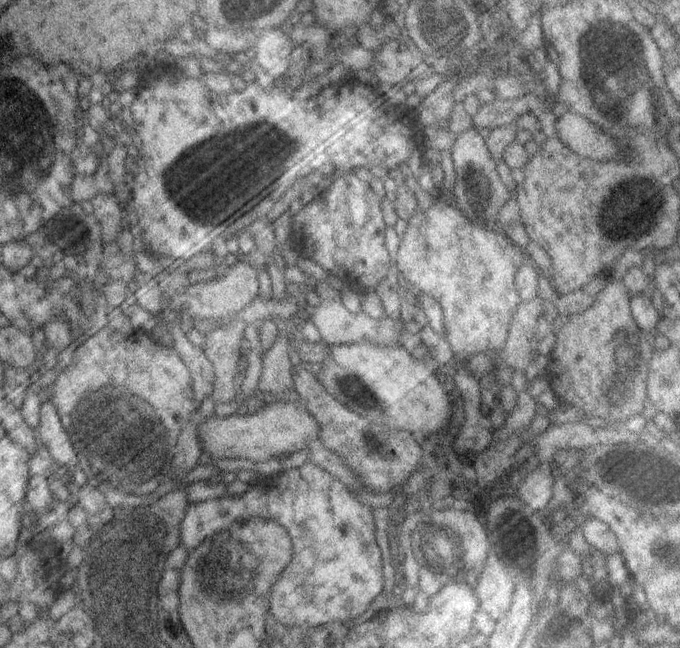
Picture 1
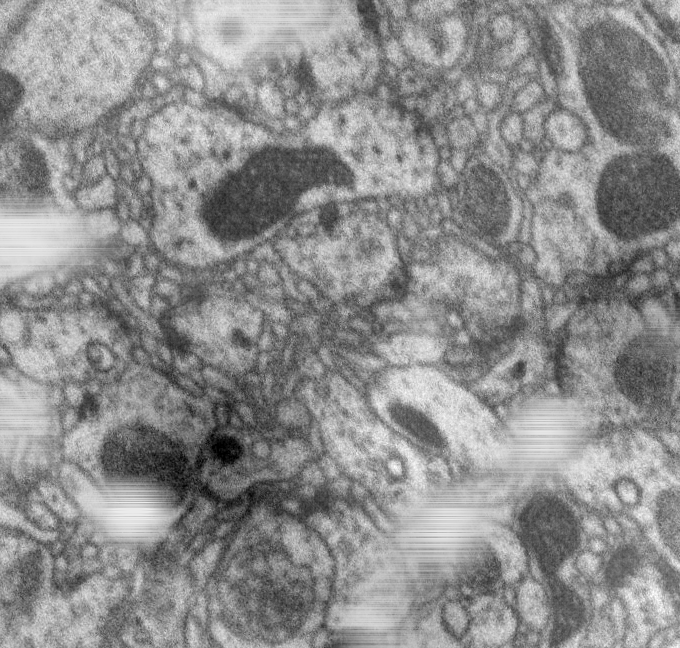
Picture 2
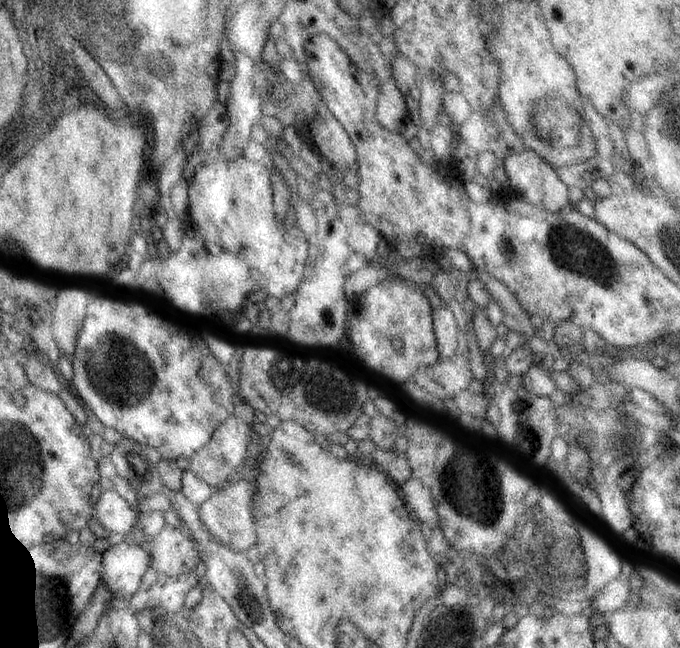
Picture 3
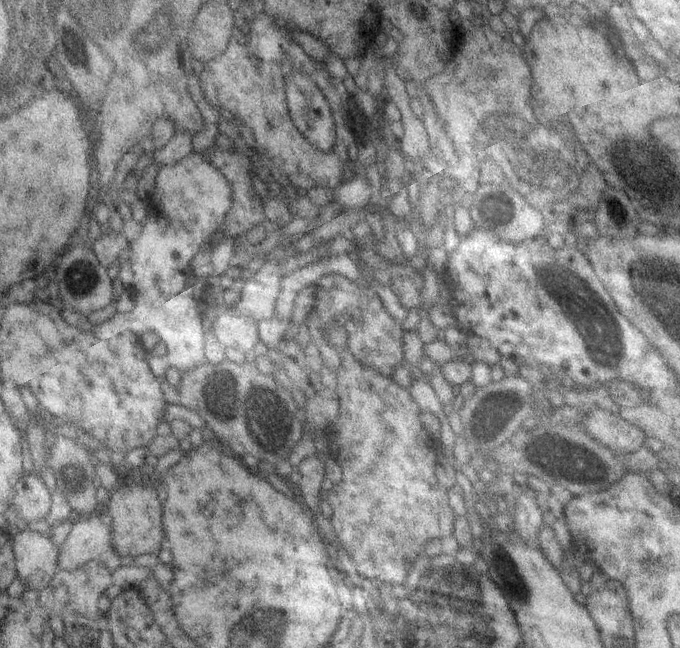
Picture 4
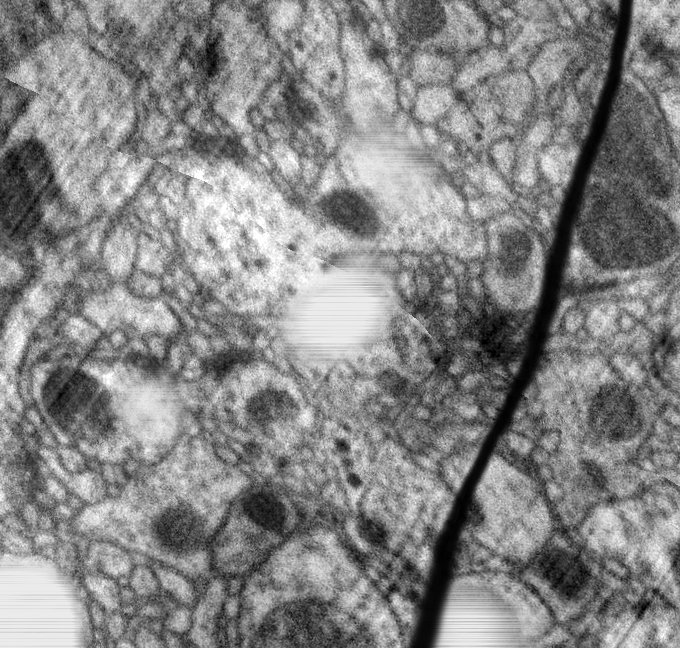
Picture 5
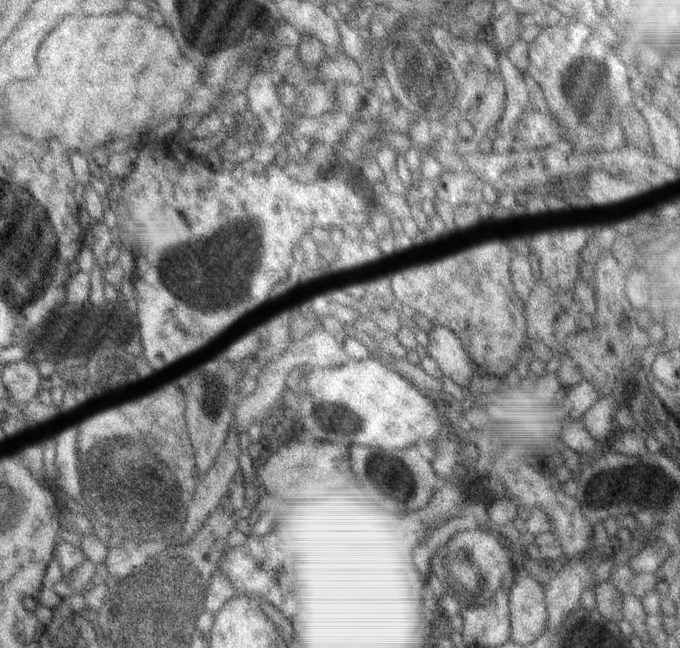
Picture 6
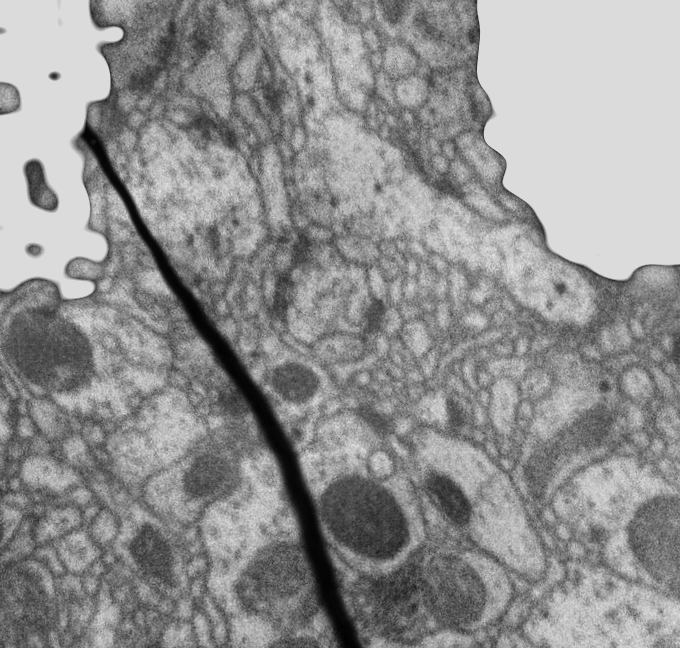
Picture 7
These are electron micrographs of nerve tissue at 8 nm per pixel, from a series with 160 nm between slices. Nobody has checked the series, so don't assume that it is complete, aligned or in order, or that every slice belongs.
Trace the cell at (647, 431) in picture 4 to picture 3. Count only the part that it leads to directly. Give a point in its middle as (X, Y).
(636, 373)

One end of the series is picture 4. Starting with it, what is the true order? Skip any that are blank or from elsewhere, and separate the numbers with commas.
4, 3, 7, 5, 2, 1, 6

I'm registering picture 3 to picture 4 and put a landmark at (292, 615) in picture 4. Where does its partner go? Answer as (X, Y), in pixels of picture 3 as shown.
(385, 597)

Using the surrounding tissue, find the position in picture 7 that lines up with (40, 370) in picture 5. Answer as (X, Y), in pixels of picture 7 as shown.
(7, 315)

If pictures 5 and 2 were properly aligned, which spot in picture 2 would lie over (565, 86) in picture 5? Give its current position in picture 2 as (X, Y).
(548, 43)

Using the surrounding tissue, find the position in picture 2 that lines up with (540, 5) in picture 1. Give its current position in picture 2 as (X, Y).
(532, 5)

